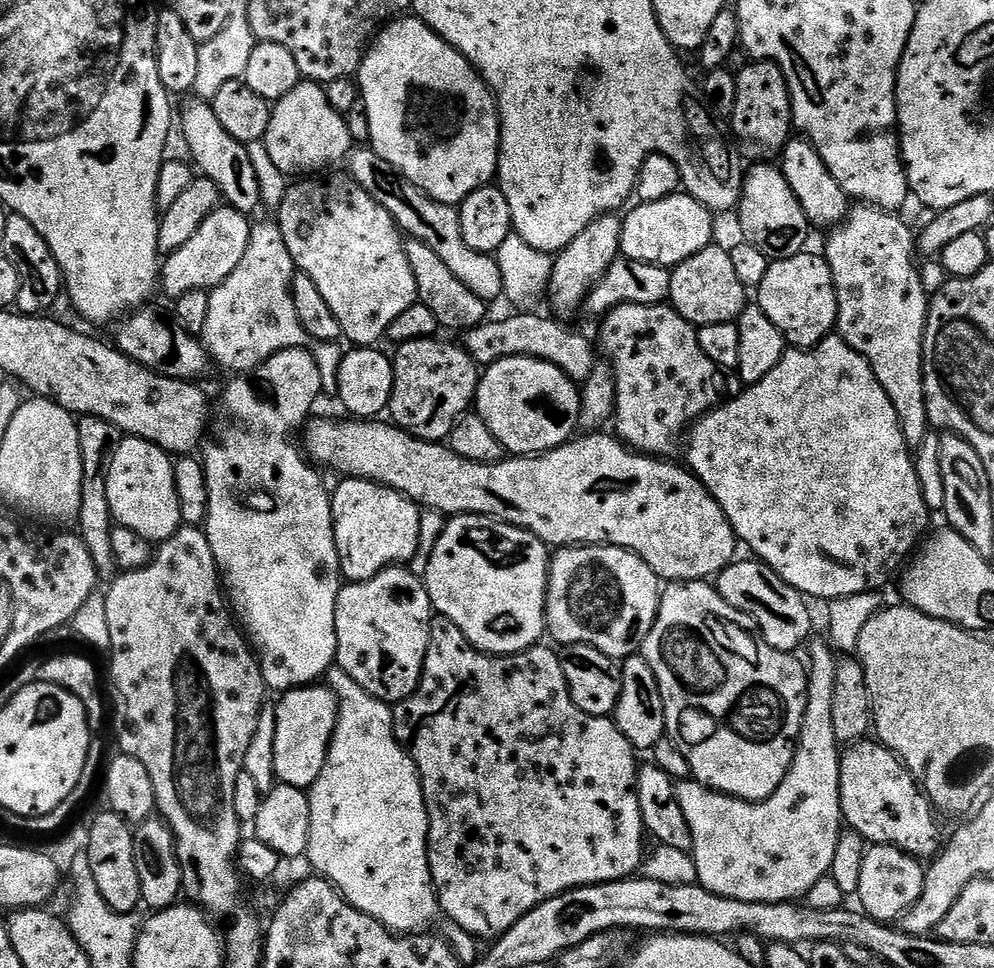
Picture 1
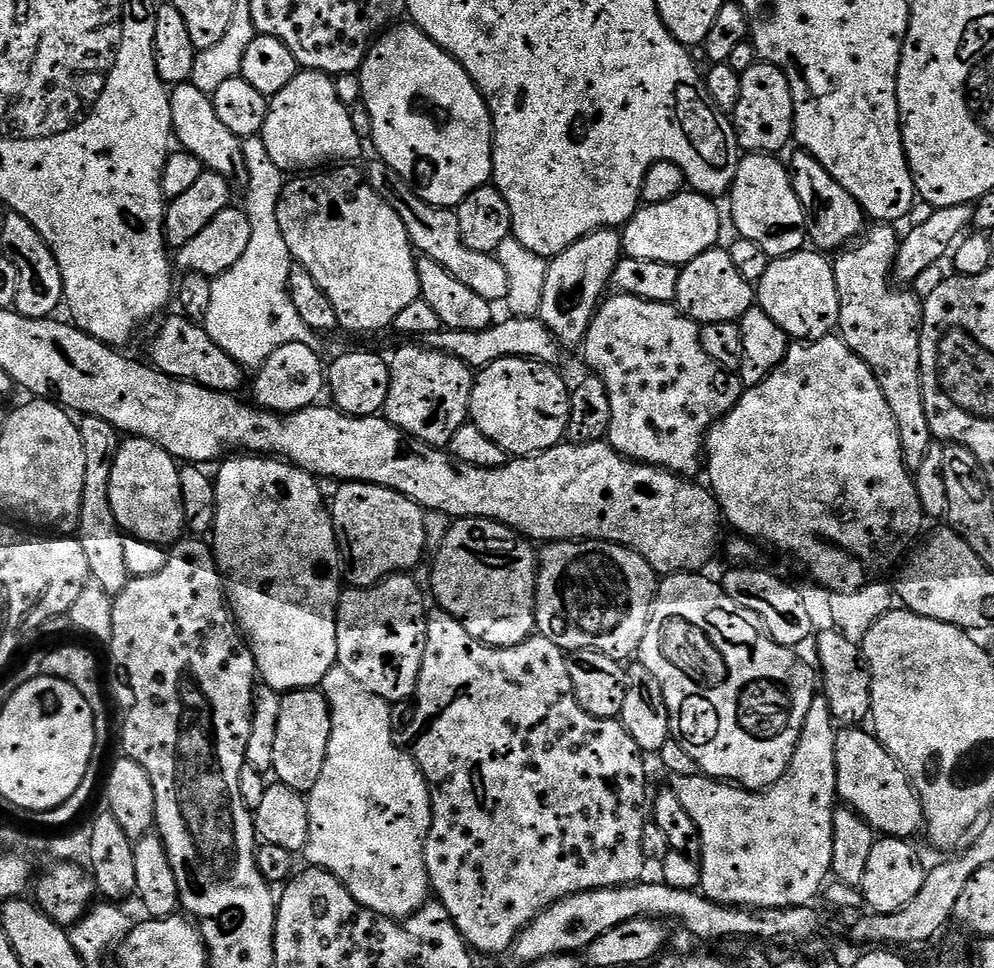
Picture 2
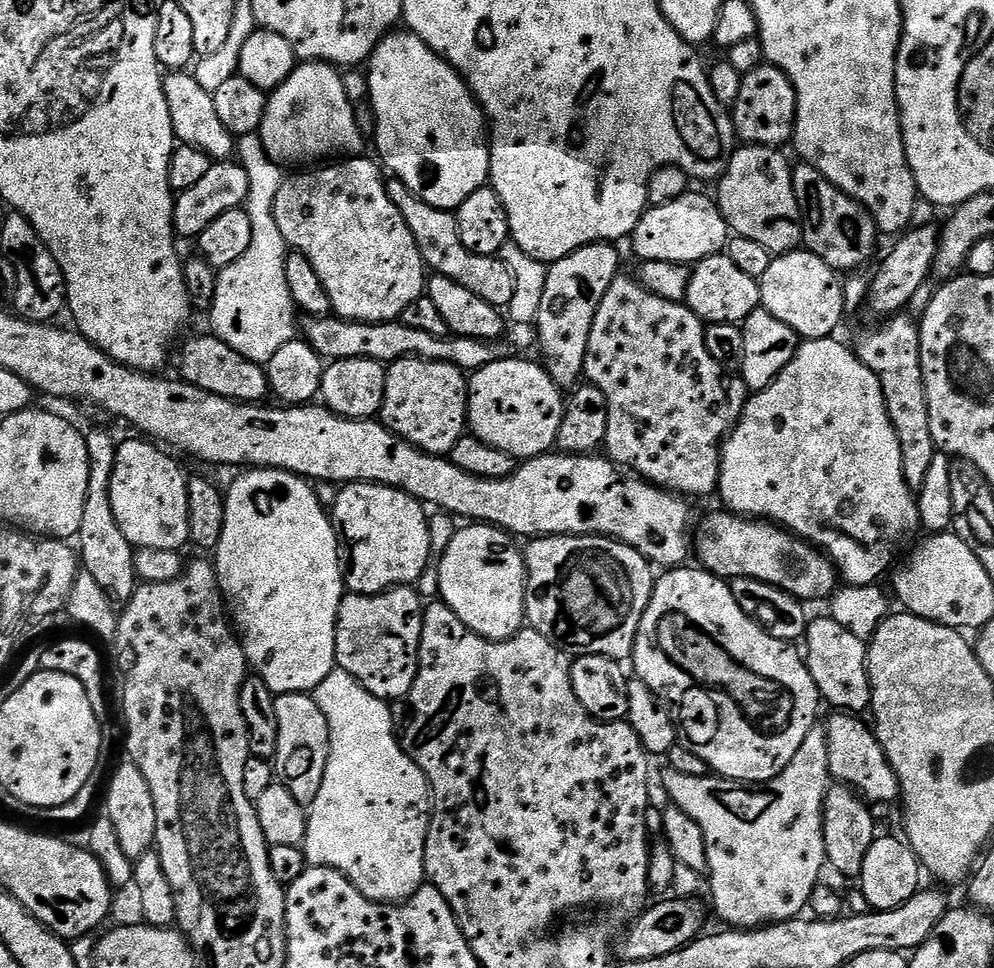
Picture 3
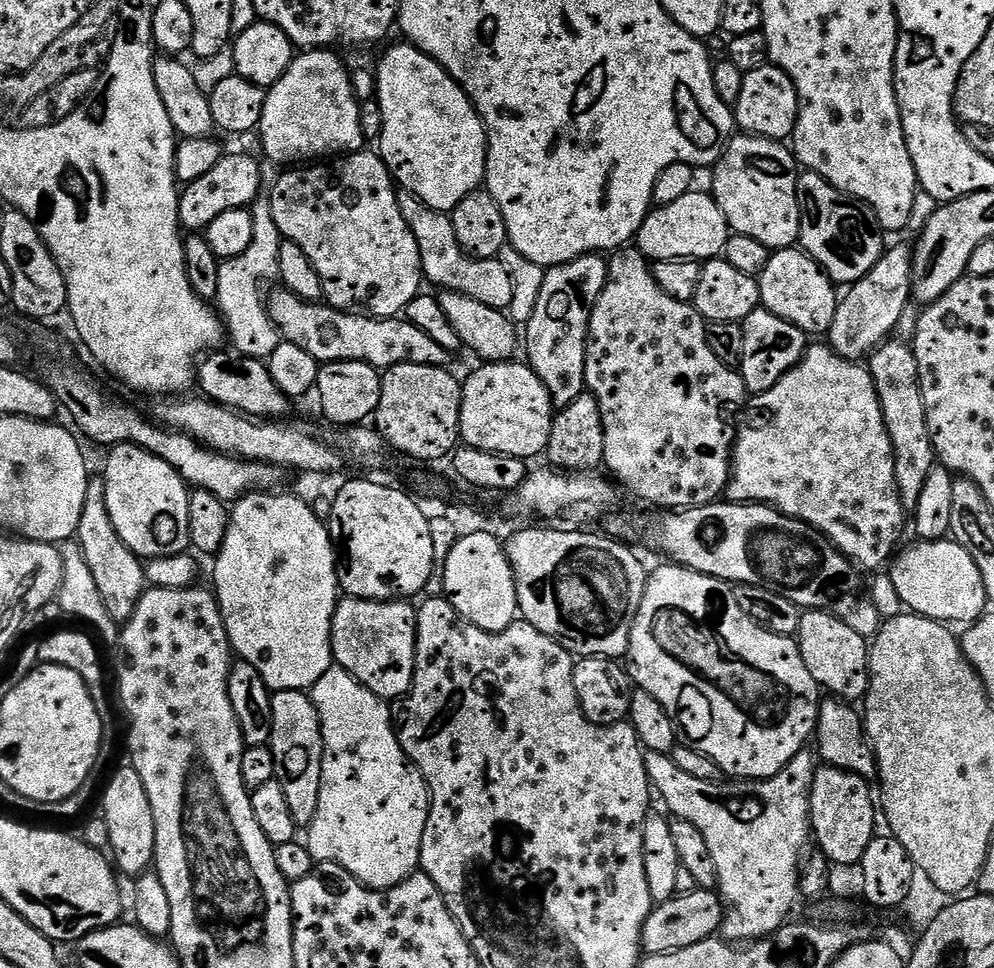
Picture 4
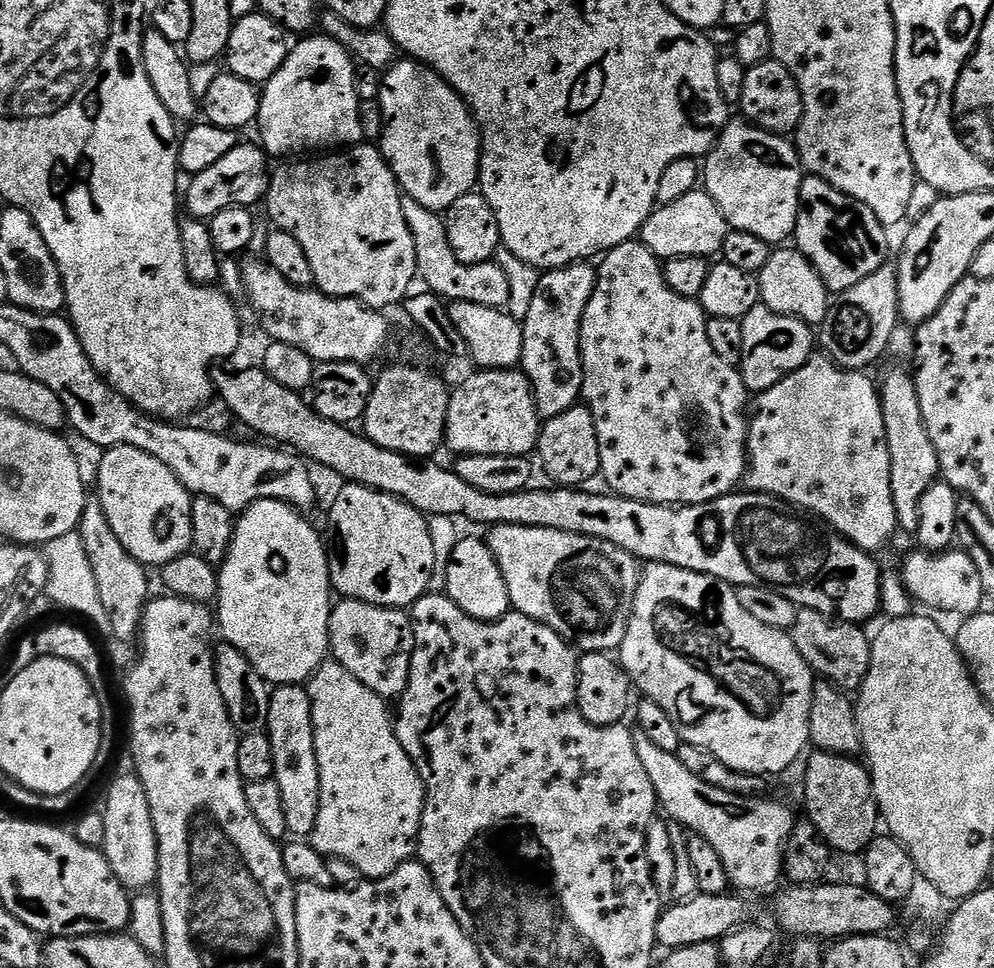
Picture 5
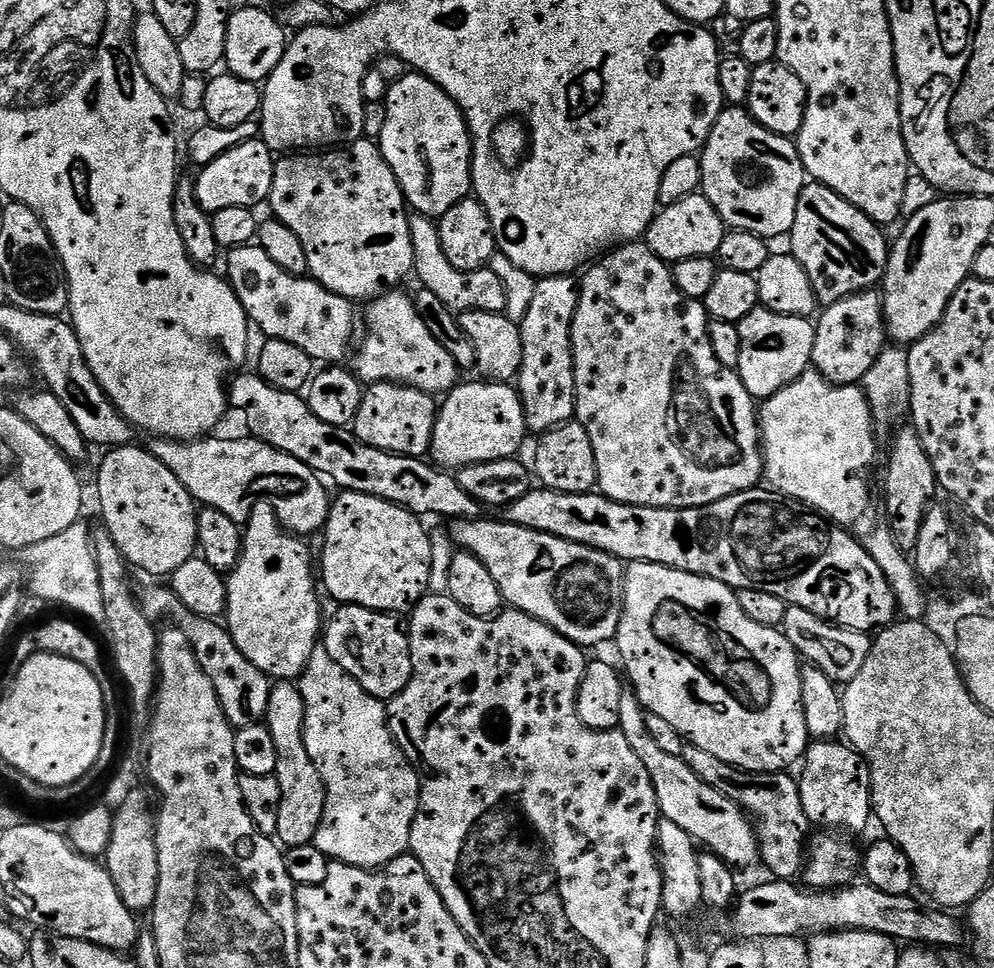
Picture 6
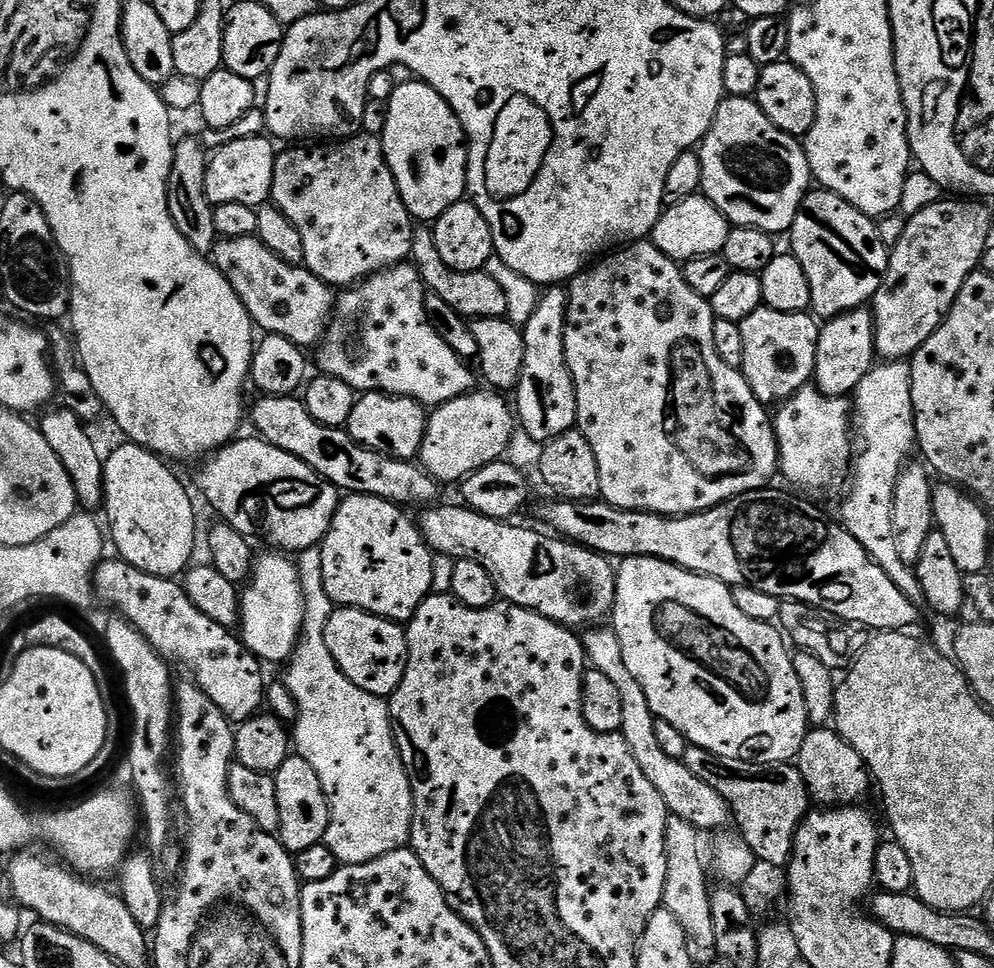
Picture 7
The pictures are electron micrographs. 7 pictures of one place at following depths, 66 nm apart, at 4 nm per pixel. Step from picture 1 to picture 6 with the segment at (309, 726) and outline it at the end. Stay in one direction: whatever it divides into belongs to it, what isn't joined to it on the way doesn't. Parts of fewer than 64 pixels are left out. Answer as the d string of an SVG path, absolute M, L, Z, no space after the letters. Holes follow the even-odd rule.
M292 682L273 683L266 723L270 734L274 734L274 746L278 746L278 766L274 774L282 786L282 806L278 806L278 830L275 839L285 849L315 841L326 806L324 783L318 774L318 766L314 766L310 750L306 750L305 722L306 705L299 687Z

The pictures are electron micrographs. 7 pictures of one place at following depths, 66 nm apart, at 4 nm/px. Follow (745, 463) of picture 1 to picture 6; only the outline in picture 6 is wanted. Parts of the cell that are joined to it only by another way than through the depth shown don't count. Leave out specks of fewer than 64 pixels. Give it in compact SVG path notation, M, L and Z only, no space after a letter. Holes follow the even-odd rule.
M820 372L802 373L790 386L778 390L758 408L760 446L764 454L763 479L782 496L808 505L813 512L841 526L853 526L872 504L872 484L868 475L876 464L876 431L872 407L863 387L832 384Z

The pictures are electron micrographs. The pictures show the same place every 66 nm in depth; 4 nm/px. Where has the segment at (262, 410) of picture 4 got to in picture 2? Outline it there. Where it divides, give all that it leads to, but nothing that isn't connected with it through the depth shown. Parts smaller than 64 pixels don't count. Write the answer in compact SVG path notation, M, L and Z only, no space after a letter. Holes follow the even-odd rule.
M175 314L156 332L152 340L151 363L168 376L179 380L189 380L198 386L206 386L215 392L239 393L244 384L245 369L239 362L230 358L222 346L218 346L208 336L208 331L199 323L193 322L183 314Z

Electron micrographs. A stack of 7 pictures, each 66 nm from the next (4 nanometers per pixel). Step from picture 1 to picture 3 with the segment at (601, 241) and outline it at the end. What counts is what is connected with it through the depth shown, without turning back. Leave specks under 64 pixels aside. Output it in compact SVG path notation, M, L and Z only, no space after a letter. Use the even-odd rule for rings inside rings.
M612 242L587 244L548 269L546 291L542 293L542 306L538 306L534 329L536 328L536 336L540 339L539 359L561 390L575 389L581 383L586 362L586 342L590 338L590 326L594 326L594 314L598 314L598 306L606 290L610 290L621 271L620 256L616 253L616 248L617 245Z

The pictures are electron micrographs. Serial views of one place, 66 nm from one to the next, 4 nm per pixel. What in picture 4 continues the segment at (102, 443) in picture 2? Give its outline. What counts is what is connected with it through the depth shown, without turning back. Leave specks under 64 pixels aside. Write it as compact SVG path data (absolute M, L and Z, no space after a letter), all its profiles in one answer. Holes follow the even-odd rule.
M92 478L86 490L86 506L82 506L82 518L78 522L78 530L74 537L86 558L86 566L90 566L90 575L98 586L98 594L102 594L102 602L106 606L106 614L116 625L123 626L134 614L140 599L146 591L144 564L118 538L118 530L114 530L114 522L110 522L110 510L106 510L106 490L104 481Z

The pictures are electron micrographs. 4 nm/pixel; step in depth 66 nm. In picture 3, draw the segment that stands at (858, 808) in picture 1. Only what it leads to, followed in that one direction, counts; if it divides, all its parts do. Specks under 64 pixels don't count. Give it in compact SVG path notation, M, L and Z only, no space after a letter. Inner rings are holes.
M839 710L833 711L831 714L833 716L829 718L828 724L826 723L826 731L828 733L826 754L830 758L829 777L837 784L848 785L848 787L859 793L872 806L875 806L875 804L888 804L892 799L897 799L900 796L900 784L896 781L894 770L882 750L882 746L878 742L875 731L867 723L864 725L860 721L863 719L859 715Z

